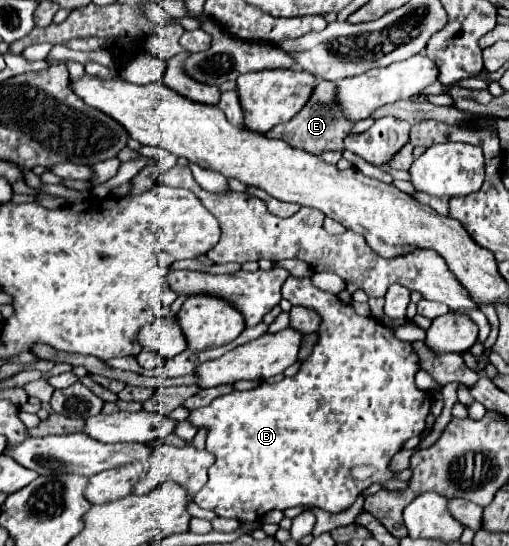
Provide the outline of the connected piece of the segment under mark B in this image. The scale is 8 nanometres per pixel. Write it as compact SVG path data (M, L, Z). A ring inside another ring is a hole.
M288 276L288 280L282 286L282 298L290 300L292 304L300 304L300 306L312 308L312 310L316 310L322 316L320 338L318 338L312 354L308 356L308 360L302 362L300 372L296 376L284 378L284 380L280 380L276 384L262 382L262 384L258 384L252 390L232 390L230 394L224 394L224 396L214 398L212 404L208 404L204 408L192 410L190 412L190 418L188 418L198 430L204 428L208 432L208 436L206 436L206 450L216 456L216 462L208 470L210 480L194 496L194 500L196 500L196 504L200 508L212 510L212 512L216 512L222 518L234 518L238 522L260 520L270 510L286 510L290 506L318 506L318 508L328 510L328 512L342 512L342 510L350 508L354 504L356 496L362 490L366 490L370 484L374 484L374 482L382 482L384 488L390 488L390 490L402 490L402 488L406 488L406 482L398 482L398 480L392 478L392 472L388 470L388 462L402 448L402 444L408 438L422 434L422 430L426 426L426 416L428 416L430 404L432 404L432 400L428 402L426 392L418 390L416 384L414 384L414 374L420 370L420 366L418 366L416 354L412 352L412 346L408 342L398 340L382 322L378 322L378 320L374 320L370 316L358 316L350 304L344 304L334 294L324 292L324 290L318 290L316 286L312 286L310 278L294 278L294 276Z

